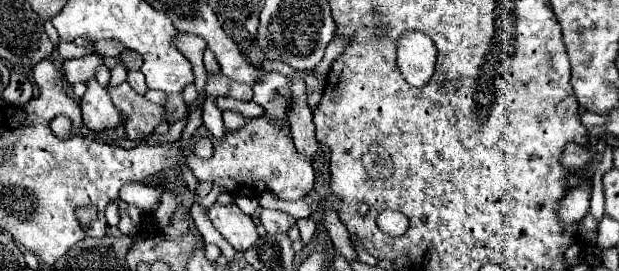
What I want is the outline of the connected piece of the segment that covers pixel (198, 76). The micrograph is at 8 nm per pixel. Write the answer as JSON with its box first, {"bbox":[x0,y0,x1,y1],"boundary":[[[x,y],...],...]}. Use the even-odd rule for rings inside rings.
{"bbox":[175,34,207,84],"boundary":[[[177,34],[175,36],[175,44],[179,46],[179,50],[189,58],[189,62],[193,64],[193,72],[195,72],[195,84],[207,82],[207,70],[203,66],[203,52],[207,48],[207,42],[201,36],[193,36],[193,34]]]}

